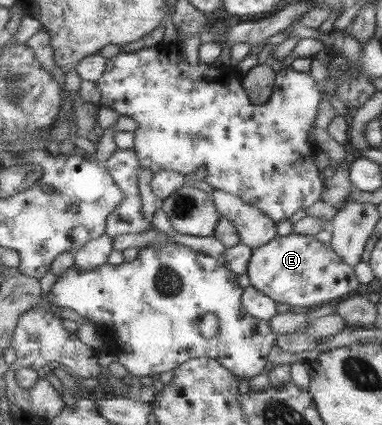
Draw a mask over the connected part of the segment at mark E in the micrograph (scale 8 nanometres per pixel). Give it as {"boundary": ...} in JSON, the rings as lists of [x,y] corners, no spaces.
{"boundary":[[[293,232],[278,236],[269,244],[254,249],[248,275],[252,285],[275,302],[298,307],[327,305],[331,300],[349,296],[361,286],[355,268],[333,250],[331,243],[323,243],[314,236]]]}

